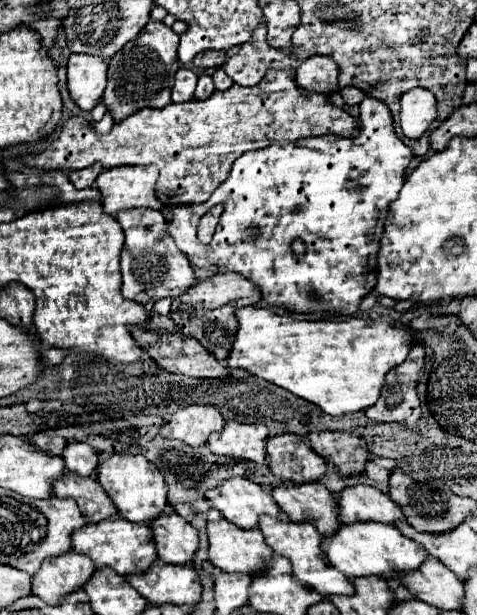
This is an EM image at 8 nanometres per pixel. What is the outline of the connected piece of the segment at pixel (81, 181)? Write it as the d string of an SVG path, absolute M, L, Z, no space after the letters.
M90 165L90 167L82 169L82 171L70 171L68 177L74 183L74 187L84 189L84 187L90 187L96 181L100 171L102 171L102 165Z

